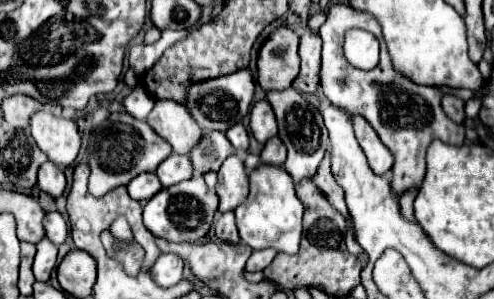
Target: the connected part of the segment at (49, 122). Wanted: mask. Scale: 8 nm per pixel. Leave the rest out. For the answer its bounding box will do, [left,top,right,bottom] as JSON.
[29,109,81,167]

